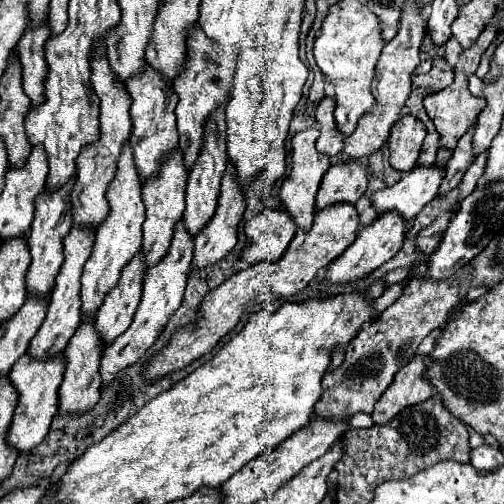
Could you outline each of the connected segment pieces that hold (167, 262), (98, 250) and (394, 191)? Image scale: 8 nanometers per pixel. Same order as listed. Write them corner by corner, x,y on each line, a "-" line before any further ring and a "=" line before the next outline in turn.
179,220
179,224
175,226
175,234
173,234
167,254
163,256
163,260
159,264
151,266
143,278
143,298
133,316
131,326
121,336
117,336
105,350
105,356
101,360
103,384
109,384
119,370
137,362
145,354
145,350
155,342
157,334
165,328
169,316
179,308
179,304
183,300
187,274
191,270
191,260
193,260
193,236
185,230
183,220
=
127,144
123,146
123,152
119,156
115,180
111,182
111,188
107,188
107,200
111,202
111,212
107,214
107,220
97,228
93,254
87,260
81,276
83,316
89,316
89,312
93,314
103,304
105,294
115,288
123,264
127,264
141,250
141,226
145,220
145,204
141,200
139,174
135,172
135,164
131,164
131,148
127,148
=
415,166
395,186
371,194
369,202
377,210
377,216
383,212
399,212
403,220
413,220
419,210
437,196
443,176
445,168

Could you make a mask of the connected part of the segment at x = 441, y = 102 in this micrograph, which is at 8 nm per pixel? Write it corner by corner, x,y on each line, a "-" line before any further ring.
487,26
487,28
481,32
481,36
477,38
477,42
471,46
471,50
463,50
463,52
461,52
459,62
455,64
455,70
453,70
453,72
455,72
453,84
447,86
445,90
441,90
441,92
431,94
431,96
425,98
425,110
427,110
429,118
433,120
437,132
439,132
439,136
441,136
441,142
439,142
441,148
451,148
451,150
453,150
455,144
457,144
457,140
459,140
471,126
477,124
477,116
479,116
479,112
485,108
483,98
475,98
475,96
467,90
467,80
469,80
471,74
475,74
475,70
477,70
477,66
479,66
479,62
481,62
483,52
489,48
489,44
493,42
493,38
495,38
495,28
493,28
493,26

